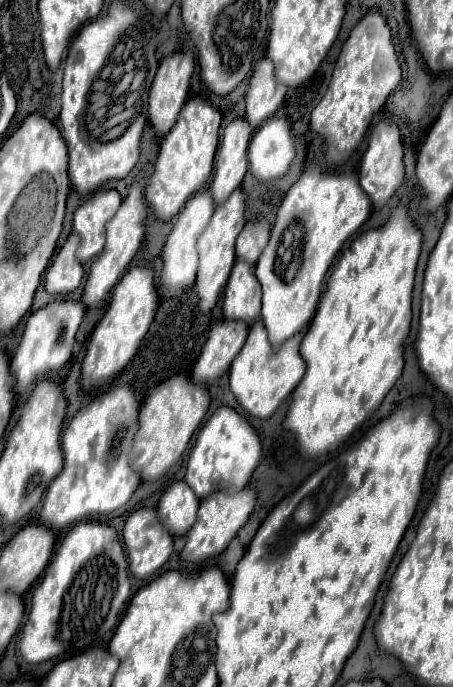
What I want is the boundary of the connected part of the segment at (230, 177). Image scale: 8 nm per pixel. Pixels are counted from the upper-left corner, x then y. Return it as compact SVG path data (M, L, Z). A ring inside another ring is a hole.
M245 117L233 119L221 139L221 147L215 159L215 175L211 181L211 193L215 205L221 205L233 189L237 189L247 171L247 145L253 135L253 129Z

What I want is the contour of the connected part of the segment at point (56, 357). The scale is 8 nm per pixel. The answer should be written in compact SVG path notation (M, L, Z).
M55 301L39 311L31 313L25 325L23 339L17 347L17 353L11 359L11 371L15 375L15 393L25 395L31 385L35 385L45 373L61 369L67 359L71 357L73 345L75 345L75 333L83 321L85 305L81 301Z

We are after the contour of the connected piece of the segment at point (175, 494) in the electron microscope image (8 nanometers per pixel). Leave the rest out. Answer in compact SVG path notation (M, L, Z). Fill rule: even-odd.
M185 481L171 483L165 493L159 499L157 513L165 525L169 525L169 531L173 535L185 535L197 517L199 499L195 493L185 485Z

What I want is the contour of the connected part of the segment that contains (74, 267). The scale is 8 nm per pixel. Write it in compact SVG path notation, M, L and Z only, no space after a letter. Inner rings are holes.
M71 233L45 275L45 289L53 295L65 295L79 287L83 279L83 265L77 259L79 235Z

